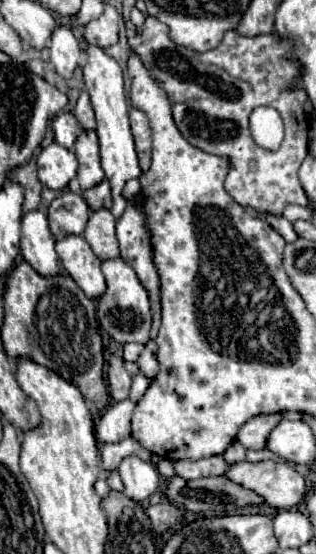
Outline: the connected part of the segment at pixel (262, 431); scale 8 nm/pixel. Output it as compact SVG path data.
M259 414L253 416L251 420L247 420L243 426L239 426L239 434L237 434L237 442L245 448L265 448L267 442L267 434L279 424L281 414Z

